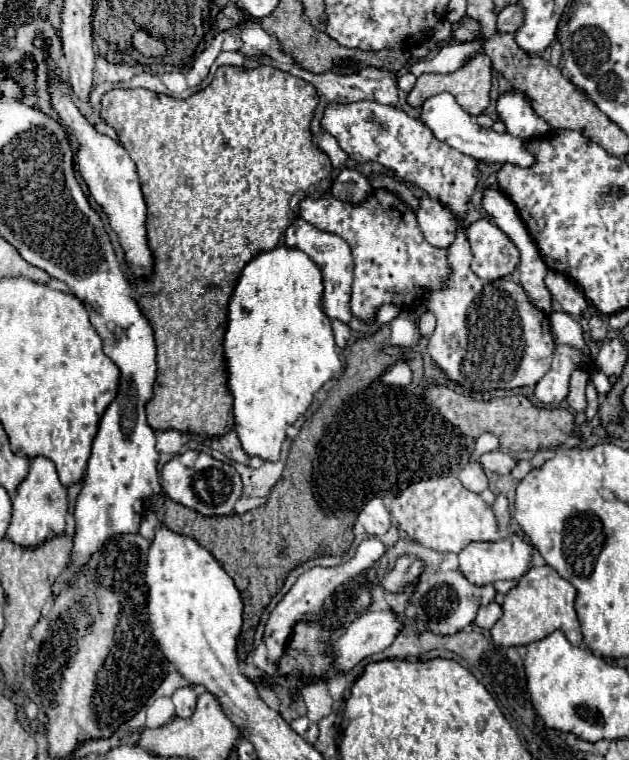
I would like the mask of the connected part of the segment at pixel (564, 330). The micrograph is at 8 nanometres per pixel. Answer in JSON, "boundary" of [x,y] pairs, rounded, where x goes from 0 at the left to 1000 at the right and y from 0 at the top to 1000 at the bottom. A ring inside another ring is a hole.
{"boundary":[[[879,411],[873,416],[873,424],[876,424],[876,439],[879,439],[879,445],[889,453],[914,455],[914,458],[927,461],[930,468],[940,468],[936,450],[927,445],[927,434],[924,434],[921,424],[908,413],[901,413],[901,411]]]}

